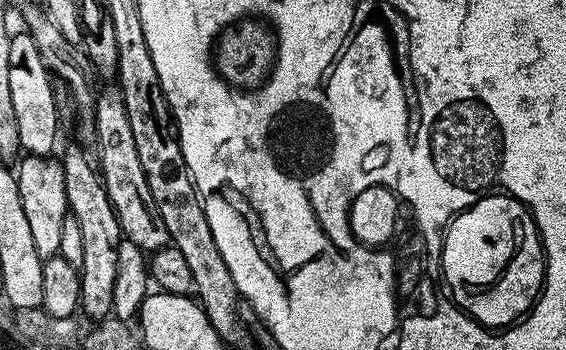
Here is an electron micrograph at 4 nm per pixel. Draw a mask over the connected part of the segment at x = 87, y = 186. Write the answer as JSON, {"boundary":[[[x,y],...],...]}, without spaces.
{"boundary":[[[71,146],[64,154],[61,154],[63,171],[65,172],[65,196],[69,207],[70,217],[77,220],[81,227],[81,237],[85,244],[85,256],[83,265],[79,270],[79,296],[81,299],[82,313],[87,313],[94,320],[102,320],[112,313],[114,304],[114,281],[117,280],[117,256],[119,241],[124,237],[123,230],[115,215],[113,204],[107,195],[102,175],[97,169],[96,163],[91,163],[91,158],[79,146]]]}

